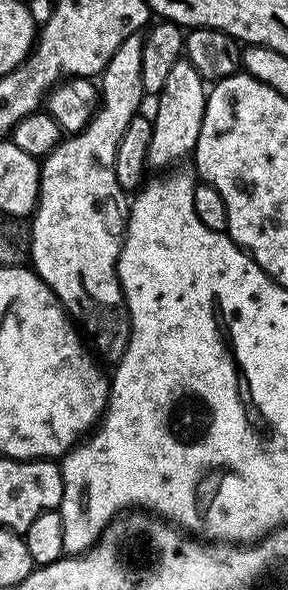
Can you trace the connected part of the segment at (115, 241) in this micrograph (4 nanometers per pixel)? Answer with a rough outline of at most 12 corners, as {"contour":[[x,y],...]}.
{"contour":[[143,34],[98,106],[40,164],[32,270],[91,350],[120,362],[116,268],[130,199],[114,177],[141,114]]}

